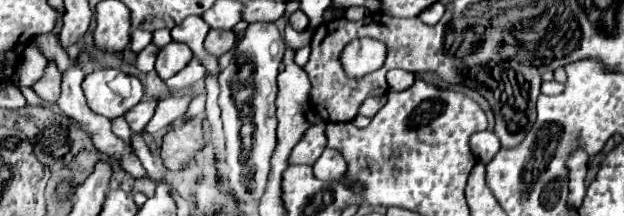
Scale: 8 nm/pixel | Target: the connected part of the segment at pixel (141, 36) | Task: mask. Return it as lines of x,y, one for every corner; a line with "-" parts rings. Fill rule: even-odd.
136,29
136,31
132,31
132,43
130,43
130,51
134,51
134,53
140,53
148,43
152,43
152,31
140,31
140,29

